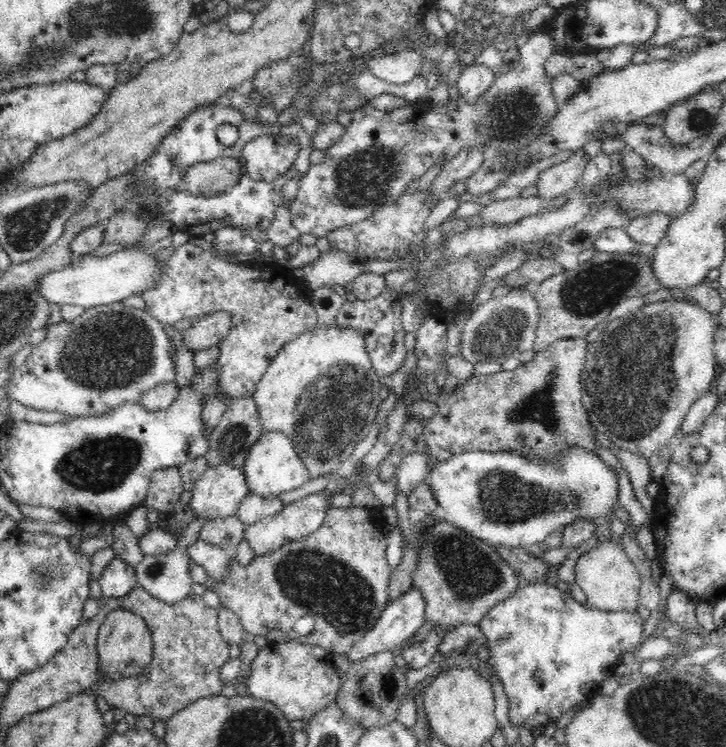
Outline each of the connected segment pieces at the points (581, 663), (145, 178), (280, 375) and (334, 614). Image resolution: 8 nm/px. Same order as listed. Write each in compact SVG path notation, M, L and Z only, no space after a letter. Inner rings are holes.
M544 582L519 588L510 597L498 602L492 610L488 610L479 624L487 638L484 645L490 652L486 666L504 684L510 706L509 718L515 731L519 725L530 731L532 728L551 728L562 714L582 706L588 698L600 692L602 682L613 675L622 654L637 649L642 640L644 623L637 611L598 610L576 601L571 594L561 592L556 584Z
M217 102L206 104L206 106L198 106L196 110L192 110L184 122L180 122L180 126L176 126L174 130L168 132L168 136L164 136L164 140L160 142L158 150L154 152L154 156L148 162L136 164L128 175L132 179L138 181L138 185L142 185L144 189L152 189L154 194L148 194L146 202L139 208L144 211L144 217L147 222L160 219L168 221L172 225L172 231L186 233L190 237L201 237L207 233L215 233L225 226L238 228L257 228L260 231L266 231L273 223L273 216L278 206L286 204L282 197L282 186L288 182L294 175L302 178L311 165L309 156L312 150L316 149L312 139L306 136L301 124L298 122L290 122L290 124L279 124L276 122L272 125L262 125L260 121L253 122L249 118L245 118L237 108L231 105ZM220 124L232 124L237 126L239 130L239 138L231 146L225 146L218 141L216 130ZM264 134L277 134L285 136L285 138L294 137L295 142L299 144L300 150L294 164L290 170L284 175L280 175L276 180L266 182L257 181L250 178L250 175L244 171L241 173L241 180L238 184L229 187L226 191L214 197L191 196L186 191L180 191L176 188L180 184L180 180L186 174L186 168L190 168L192 164L198 162L210 162L216 158L237 158L242 161L243 156L240 154L243 144L264 136Z
M319 319L315 329L304 331L280 349L256 386L253 397L258 405L263 432L282 431L288 435L311 478L318 478L339 468L344 460L352 456L356 444L370 432L378 407L383 402L380 388L381 377L373 370L372 360L364 345L364 335L356 329L338 327L333 321Z
M330 506L324 524L316 532L255 556L247 566L241 566L236 556L232 557L227 577L219 581L207 579L206 588L218 594L221 606L233 610L240 617L246 632L264 636L268 630L278 628L290 641L321 646L331 655L346 654L364 634L374 628L380 614L392 601L388 595L388 582L394 569L388 565L386 554L389 531L381 508L366 510L356 506ZM302 618L314 620L314 630L306 636L296 632L296 622Z

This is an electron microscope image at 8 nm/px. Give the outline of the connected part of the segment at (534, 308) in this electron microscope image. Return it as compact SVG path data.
M529 285L524 291L512 290L504 297L490 298L471 312L460 333L459 354L464 356L464 361L472 365L478 361L482 363L504 363L508 358L518 359L522 352L532 350L535 344L536 329L539 325L540 312L536 303L535 286Z

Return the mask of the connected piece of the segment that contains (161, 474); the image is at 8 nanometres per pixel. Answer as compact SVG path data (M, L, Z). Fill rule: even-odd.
M178 467L154 470L147 485L149 490L144 500L145 506L165 513L172 512L174 506L179 504L180 494L184 490Z

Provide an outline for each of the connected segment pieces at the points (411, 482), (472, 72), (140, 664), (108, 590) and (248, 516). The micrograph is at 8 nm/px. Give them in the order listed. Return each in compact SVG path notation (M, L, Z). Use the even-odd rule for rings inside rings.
M410 453L404 460L399 464L398 468L394 471L394 490L398 489L408 496L414 489L415 486L428 479L430 472L430 459L426 453Z
M473 63L464 66L457 80L459 97L473 103L484 91L487 91L495 81L494 70L488 66Z
M124 609L109 611L100 627L96 644L100 675L111 681L118 677L136 676L150 664L153 658L153 638L146 621L137 614Z
M114 556L102 571L98 582L107 600L124 598L128 592L134 590L134 586L138 583L135 567L117 556Z
M250 493L240 504L237 517L245 525L251 525L264 518L275 516L282 511L284 504L277 496L260 496Z

